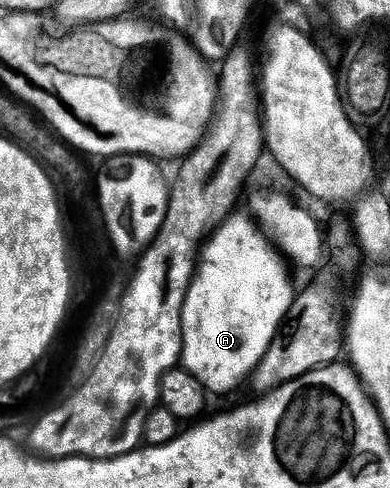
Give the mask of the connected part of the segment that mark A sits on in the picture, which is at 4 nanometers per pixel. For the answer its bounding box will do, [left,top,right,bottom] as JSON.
[182,213,294,395]

